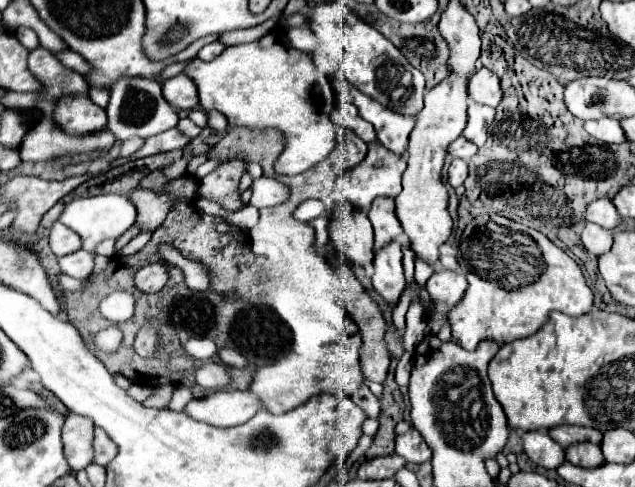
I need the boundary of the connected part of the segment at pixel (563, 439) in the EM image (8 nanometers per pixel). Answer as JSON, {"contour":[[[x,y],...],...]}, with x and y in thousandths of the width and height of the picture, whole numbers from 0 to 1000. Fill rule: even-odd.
{"contour":[[[882,873],[876,881],[866,881],[863,893],[888,918],[898,918],[907,910],[923,910],[923,906],[942,914],[948,906],[948,885],[929,881],[929,877],[904,877],[904,873],[891,873],[891,877]]]}

